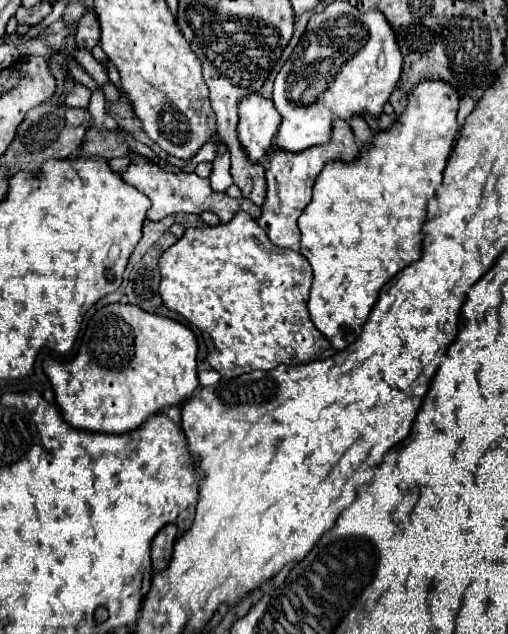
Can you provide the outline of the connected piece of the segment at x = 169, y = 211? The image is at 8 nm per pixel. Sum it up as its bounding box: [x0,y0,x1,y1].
[121,151,259,223]

